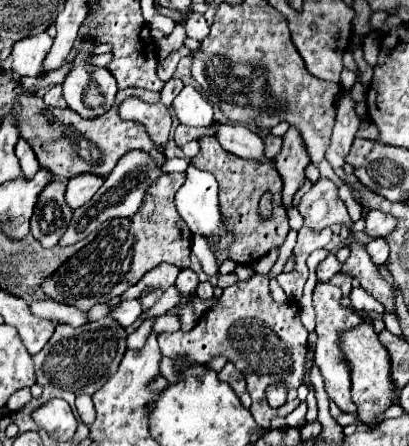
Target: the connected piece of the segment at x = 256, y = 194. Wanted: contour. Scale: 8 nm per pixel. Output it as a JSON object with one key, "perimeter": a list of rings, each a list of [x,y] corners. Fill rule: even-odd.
{"perimeter":[[[202,136],[198,142],[200,142],[200,152],[198,152],[198,156],[192,158],[192,164],[214,174],[216,182],[220,184],[222,214],[226,218],[228,228],[234,232],[234,244],[230,248],[230,254],[214,252],[216,260],[222,262],[226,256],[230,256],[236,264],[254,264],[264,254],[268,254],[270,248],[282,246],[282,242],[286,240],[286,234],[290,230],[288,218],[286,218],[286,208],[282,206],[282,178],[278,178],[278,172],[270,164],[246,162],[246,160],[222,150],[218,138],[214,138],[214,136]],[[266,190],[274,192],[274,210],[270,216],[272,224],[264,222],[258,214],[258,200]]]}

